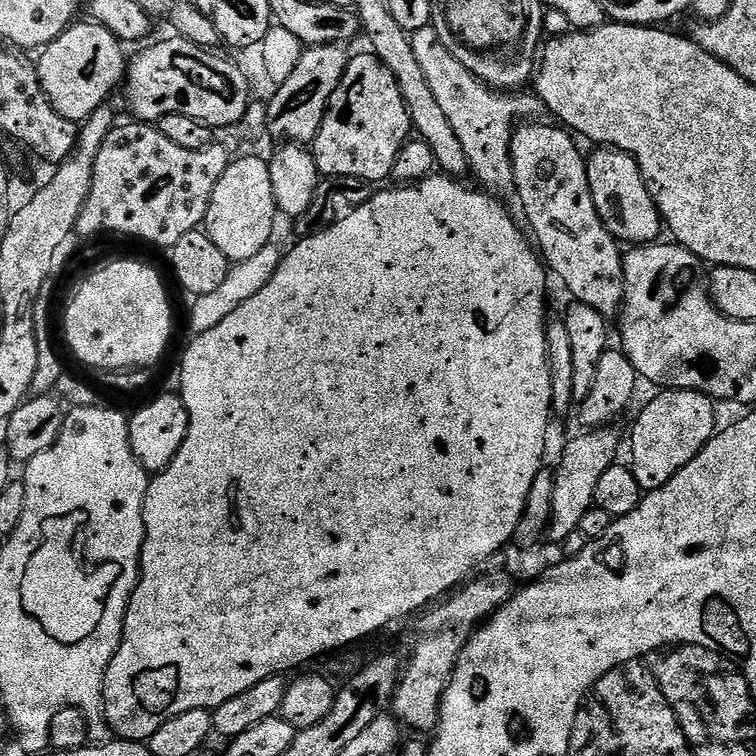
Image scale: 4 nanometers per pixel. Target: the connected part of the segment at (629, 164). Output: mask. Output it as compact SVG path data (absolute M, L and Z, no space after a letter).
M603 146L595 149L593 156L587 157L588 181L590 182L590 194L594 198L594 206L612 237L617 242L623 242L628 246L639 246L651 244L661 239L662 221L660 212L656 208L654 198L650 198L650 190L646 190L646 182L640 173L638 162L630 155L617 148L606 148Z

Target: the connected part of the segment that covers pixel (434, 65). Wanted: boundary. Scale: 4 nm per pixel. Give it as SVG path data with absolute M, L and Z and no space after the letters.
M435 26L411 33L411 38L414 58L418 58L418 66L422 66L434 98L445 112L454 134L458 134L462 150L466 150L471 175L476 175L489 193L500 198L511 197L516 191L512 173L512 134L521 118L545 115L546 109L539 96L520 96L524 94L509 94L504 90L489 88L477 76L470 74L470 70L466 70L466 66L462 66L462 62L450 54L450 50L446 50Z

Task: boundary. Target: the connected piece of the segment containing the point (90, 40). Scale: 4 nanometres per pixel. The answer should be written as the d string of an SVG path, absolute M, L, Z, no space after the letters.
M90 20L76 22L63 32L54 42L41 51L40 60L37 59L37 72L39 81L42 82L44 93L50 98L52 108L58 110L68 121L82 124L85 120L105 105L105 100L114 90L121 85L126 74L126 55L121 41L110 34L105 27Z

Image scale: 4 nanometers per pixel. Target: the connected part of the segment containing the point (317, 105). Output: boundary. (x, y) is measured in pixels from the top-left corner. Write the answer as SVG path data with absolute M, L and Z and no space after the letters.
M313 44L305 47L302 58L298 58L298 66L294 66L294 74L290 74L290 78L286 78L286 82L282 82L275 89L276 93L273 94L272 100L267 101L268 121L270 122L270 134L273 141L308 146L315 140L328 109L328 100L334 94L334 90L338 90L344 72L348 69L350 56L349 53L344 53L344 50L338 44Z

